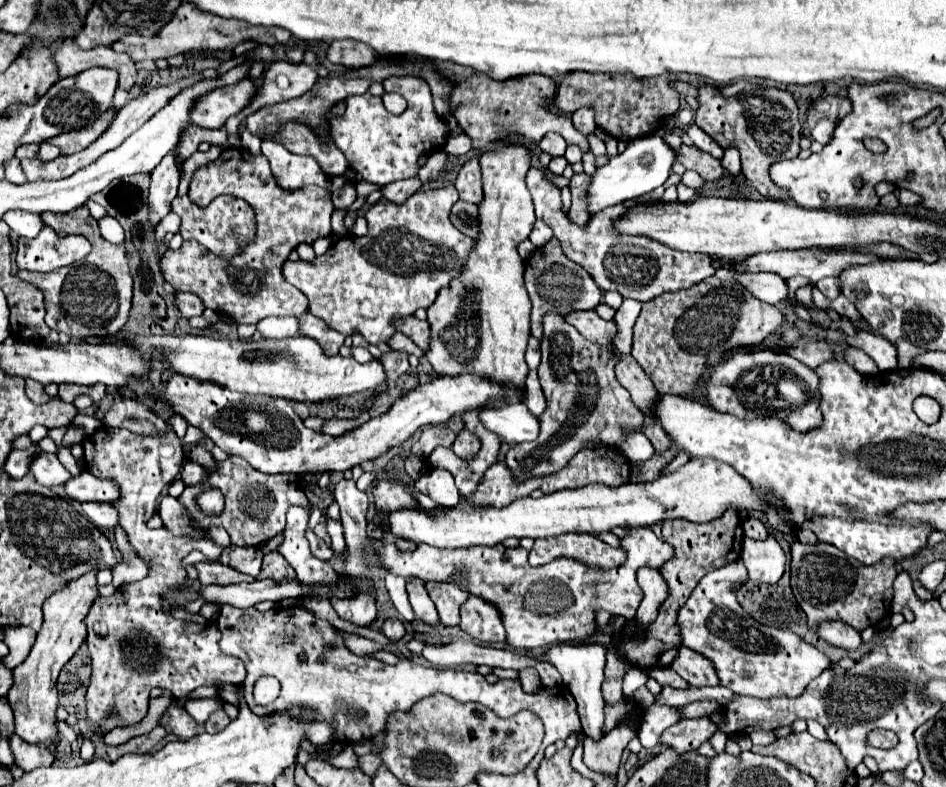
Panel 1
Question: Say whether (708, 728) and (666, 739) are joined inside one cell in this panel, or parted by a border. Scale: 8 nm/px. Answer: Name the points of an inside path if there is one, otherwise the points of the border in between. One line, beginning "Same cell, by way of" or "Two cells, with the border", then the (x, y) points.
Same cell, by way of (669, 740)

